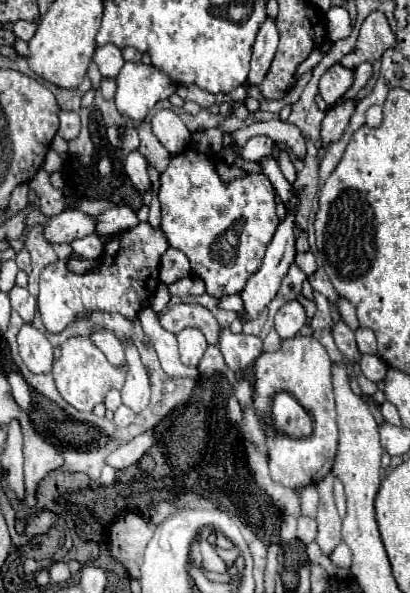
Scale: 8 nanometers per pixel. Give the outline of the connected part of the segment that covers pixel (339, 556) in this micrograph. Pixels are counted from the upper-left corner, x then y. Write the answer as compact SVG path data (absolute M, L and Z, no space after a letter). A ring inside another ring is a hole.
M341 542L333 552L331 552L331 562L333 566L339 566L339 568L349 568L351 566L351 550L345 542Z

